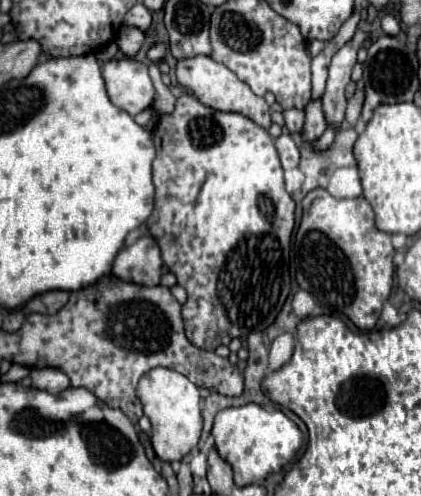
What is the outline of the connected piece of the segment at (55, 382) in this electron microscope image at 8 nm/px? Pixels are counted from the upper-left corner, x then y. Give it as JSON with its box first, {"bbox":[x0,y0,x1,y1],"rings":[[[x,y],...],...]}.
{"bbox":[30,367,70,393],"rings":[[[52,367],[32,369],[30,371],[30,387],[36,387],[36,389],[48,391],[48,393],[60,393],[70,387],[70,379],[62,371],[52,369]]]}

